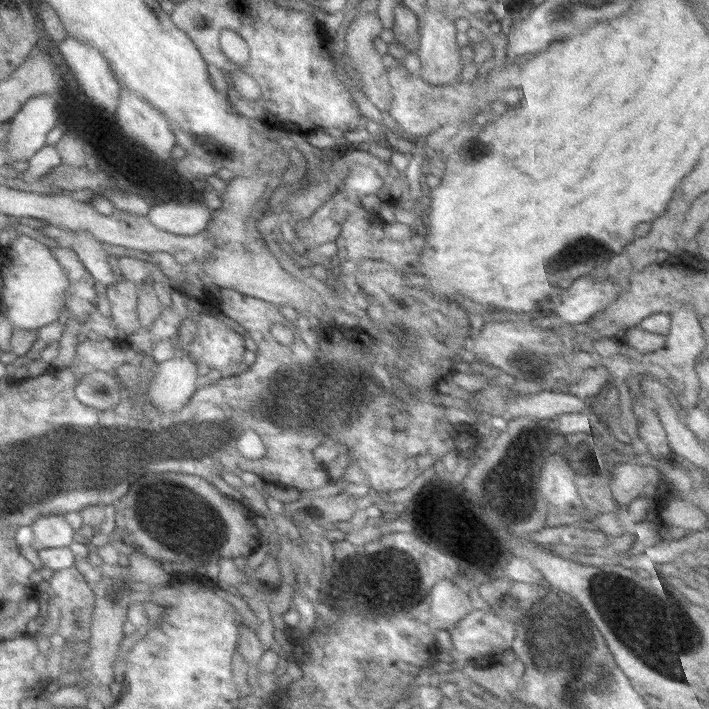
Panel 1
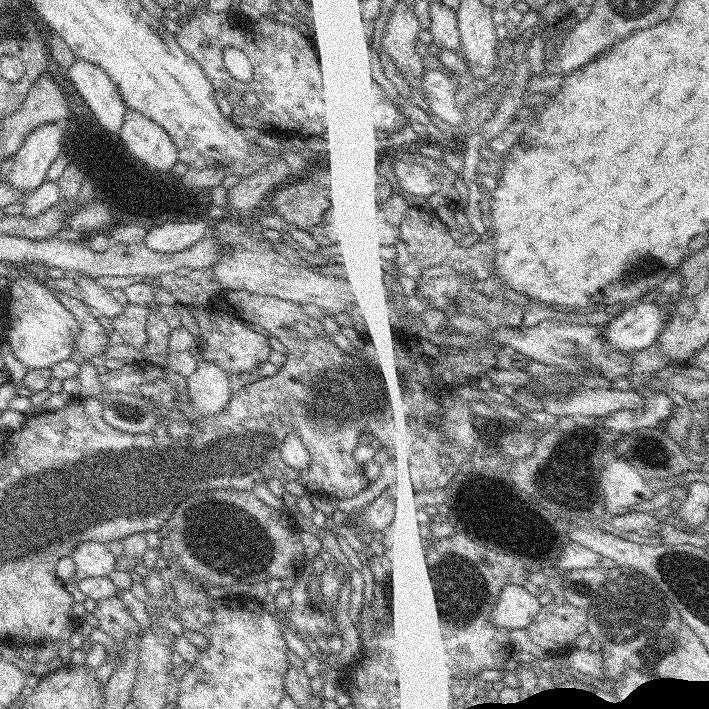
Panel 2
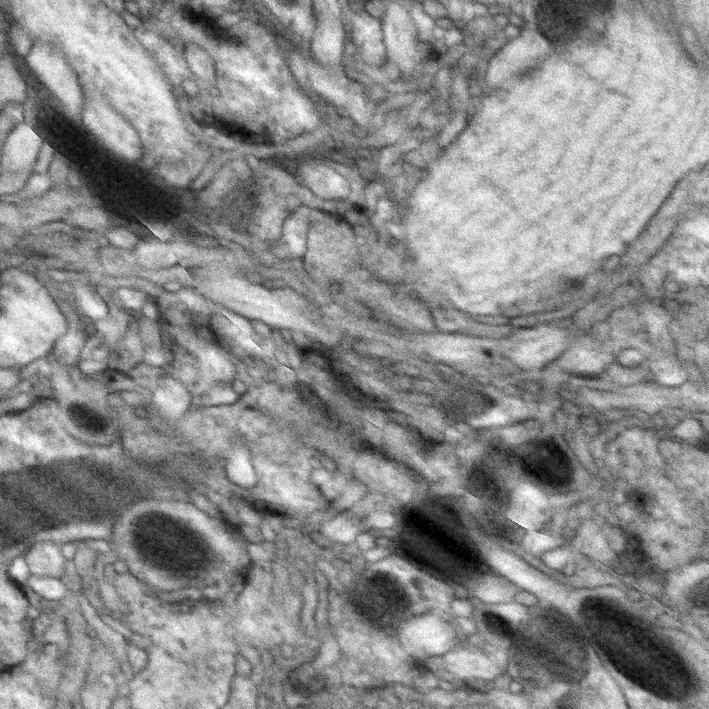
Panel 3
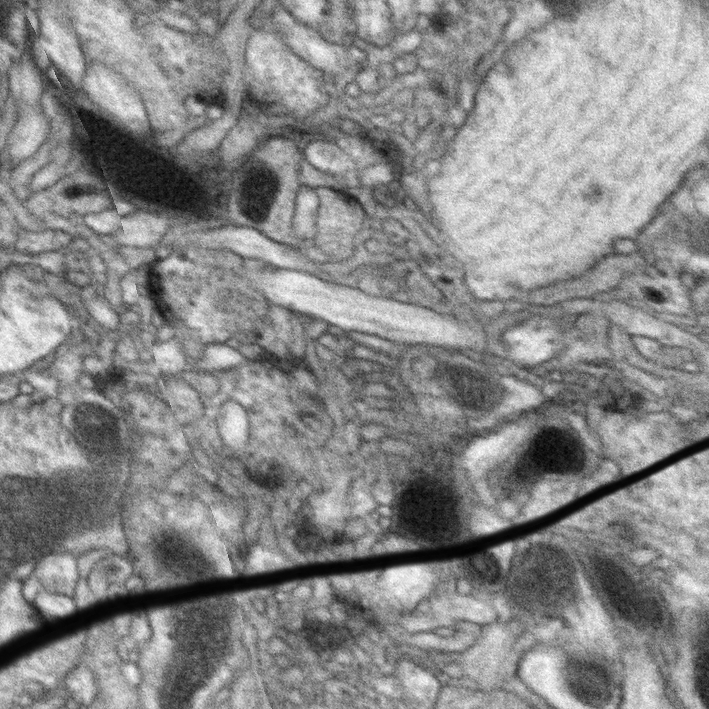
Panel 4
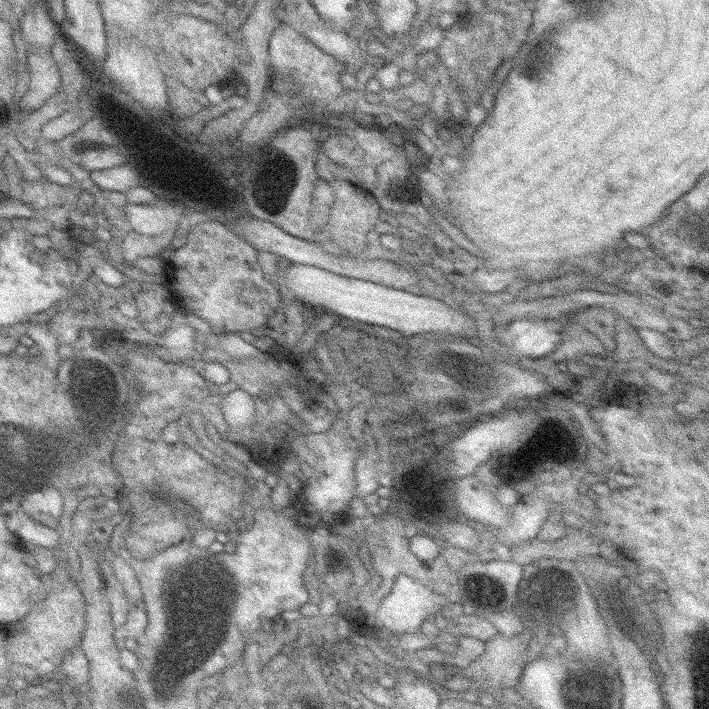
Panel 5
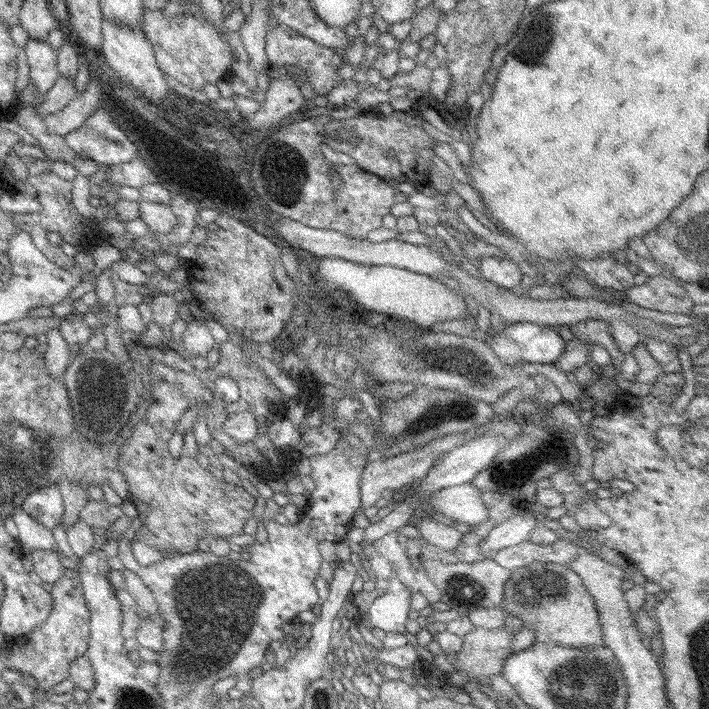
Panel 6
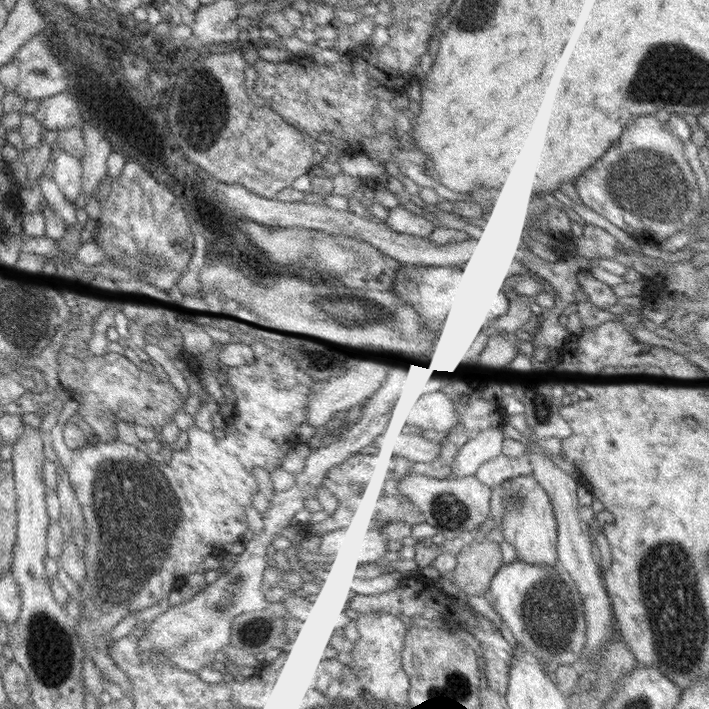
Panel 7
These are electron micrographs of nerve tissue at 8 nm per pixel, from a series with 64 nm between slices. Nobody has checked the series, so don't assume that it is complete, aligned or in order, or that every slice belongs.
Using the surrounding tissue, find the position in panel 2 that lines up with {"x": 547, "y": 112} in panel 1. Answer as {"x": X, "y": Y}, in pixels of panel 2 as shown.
{"x": 599, "y": 128}

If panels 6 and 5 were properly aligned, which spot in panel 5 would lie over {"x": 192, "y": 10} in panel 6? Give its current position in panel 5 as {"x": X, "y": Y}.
{"x": 195, "y": 11}

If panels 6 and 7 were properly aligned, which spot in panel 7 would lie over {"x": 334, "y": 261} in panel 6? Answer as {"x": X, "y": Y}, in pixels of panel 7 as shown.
{"x": 239, "y": 218}

